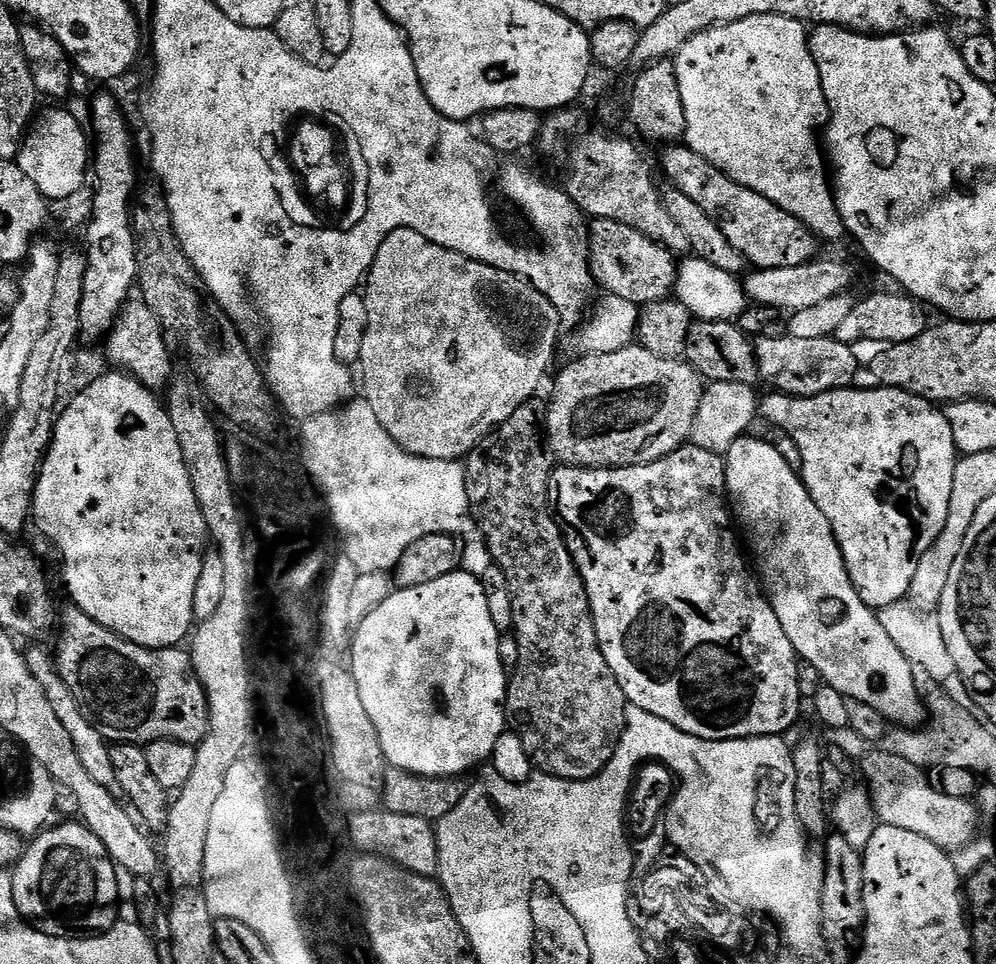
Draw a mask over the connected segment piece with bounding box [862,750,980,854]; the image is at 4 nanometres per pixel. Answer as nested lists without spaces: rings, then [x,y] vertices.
[[[869,751],[863,757],[864,776],[868,779],[866,788],[871,793],[876,819],[880,824],[898,826],[898,830],[910,830],[910,834],[922,834],[934,846],[955,854],[962,846],[976,839],[980,816],[976,813],[975,803],[962,798],[950,798],[940,791],[931,779],[926,777],[925,769],[898,758],[892,752]]]

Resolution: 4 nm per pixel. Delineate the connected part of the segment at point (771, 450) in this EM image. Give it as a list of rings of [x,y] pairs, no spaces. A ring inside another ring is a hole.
[[[748,434],[741,436],[732,443],[726,454],[724,473],[728,483],[728,499],[739,527],[748,531],[756,547],[762,587],[797,657],[803,663],[814,666],[814,670],[822,674],[825,685],[833,687],[848,700],[857,700],[878,710],[885,721],[892,723],[893,720],[896,726],[923,725],[926,704],[920,701],[920,692],[916,689],[914,665],[890,640],[889,634],[879,624],[877,613],[864,605],[854,590],[848,568],[844,565],[844,555],[826,514],[818,510],[814,498],[810,498],[804,481],[800,479],[799,471],[788,465],[787,458],[774,445],[764,440],[751,440],[750,437]]]

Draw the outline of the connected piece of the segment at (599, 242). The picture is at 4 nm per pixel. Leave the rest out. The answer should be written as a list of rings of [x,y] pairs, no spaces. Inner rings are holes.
[[[613,220],[591,221],[590,271],[595,283],[599,287],[601,284],[609,296],[626,298],[626,302],[634,302],[638,306],[669,299],[676,287],[678,269],[678,260],[672,254],[672,248],[664,248],[630,226]]]

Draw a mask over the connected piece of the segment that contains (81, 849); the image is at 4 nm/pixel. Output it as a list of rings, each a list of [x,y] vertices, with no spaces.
[[[60,824],[41,831],[36,841],[25,847],[23,856],[14,866],[12,893],[17,913],[37,932],[48,936],[76,938],[81,934],[99,934],[108,931],[118,920],[118,905],[121,903],[117,867],[112,862],[112,855],[102,846],[98,834],[94,834],[87,824]]]

